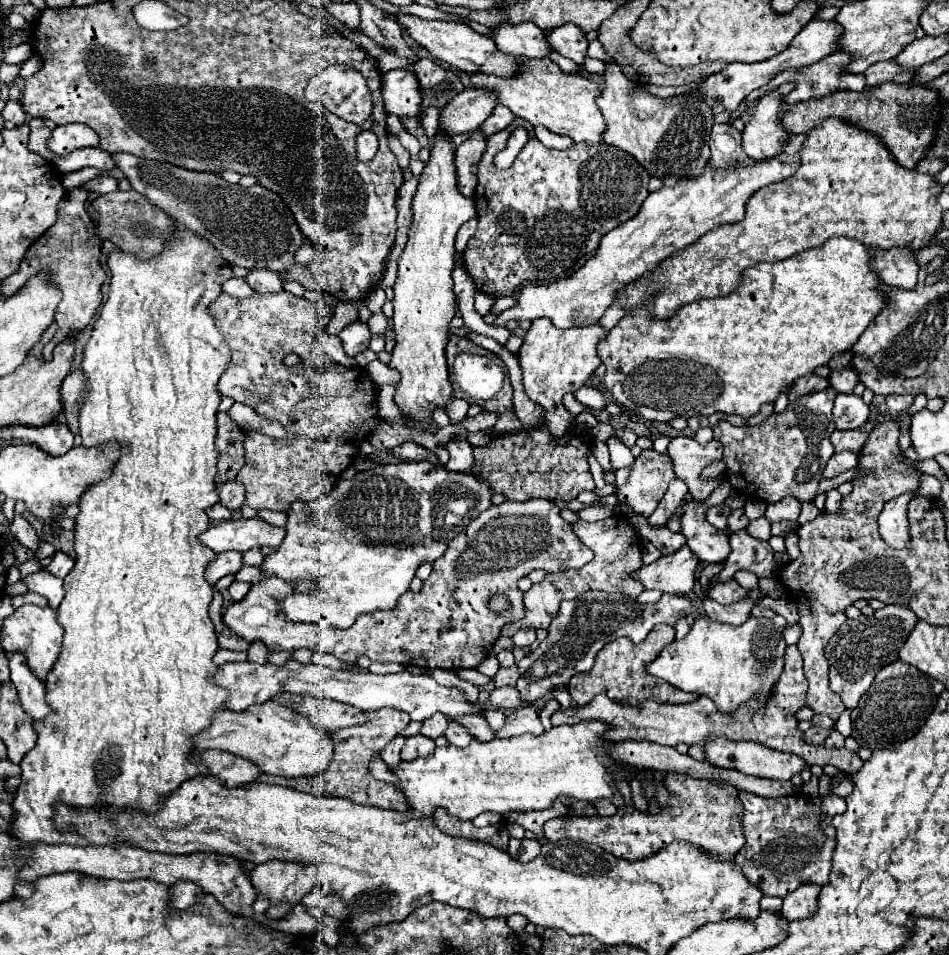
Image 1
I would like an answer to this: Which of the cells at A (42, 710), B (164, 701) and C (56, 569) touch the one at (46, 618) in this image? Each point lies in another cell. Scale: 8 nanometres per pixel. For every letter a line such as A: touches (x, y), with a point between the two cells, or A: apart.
A: touches (28, 664)
B: touches (61, 643)
C: apart

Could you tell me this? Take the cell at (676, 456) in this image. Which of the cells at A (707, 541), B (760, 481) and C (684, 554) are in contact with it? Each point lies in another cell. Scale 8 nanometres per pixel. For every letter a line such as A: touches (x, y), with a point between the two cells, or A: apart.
A: touches (710, 494)
B: touches (721, 447)
C: apart

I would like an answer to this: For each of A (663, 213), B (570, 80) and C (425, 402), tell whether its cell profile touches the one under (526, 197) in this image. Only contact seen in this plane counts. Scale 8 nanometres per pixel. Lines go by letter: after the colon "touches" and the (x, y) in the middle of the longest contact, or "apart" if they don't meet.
A: touches (589, 255)
B: touches (587, 143)
C: touches (475, 207)

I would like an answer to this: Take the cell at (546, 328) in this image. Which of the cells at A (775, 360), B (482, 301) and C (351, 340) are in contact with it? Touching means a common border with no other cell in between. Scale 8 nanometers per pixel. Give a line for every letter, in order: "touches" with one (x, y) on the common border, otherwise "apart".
A: touches (597, 350)
B: apart
C: apart

